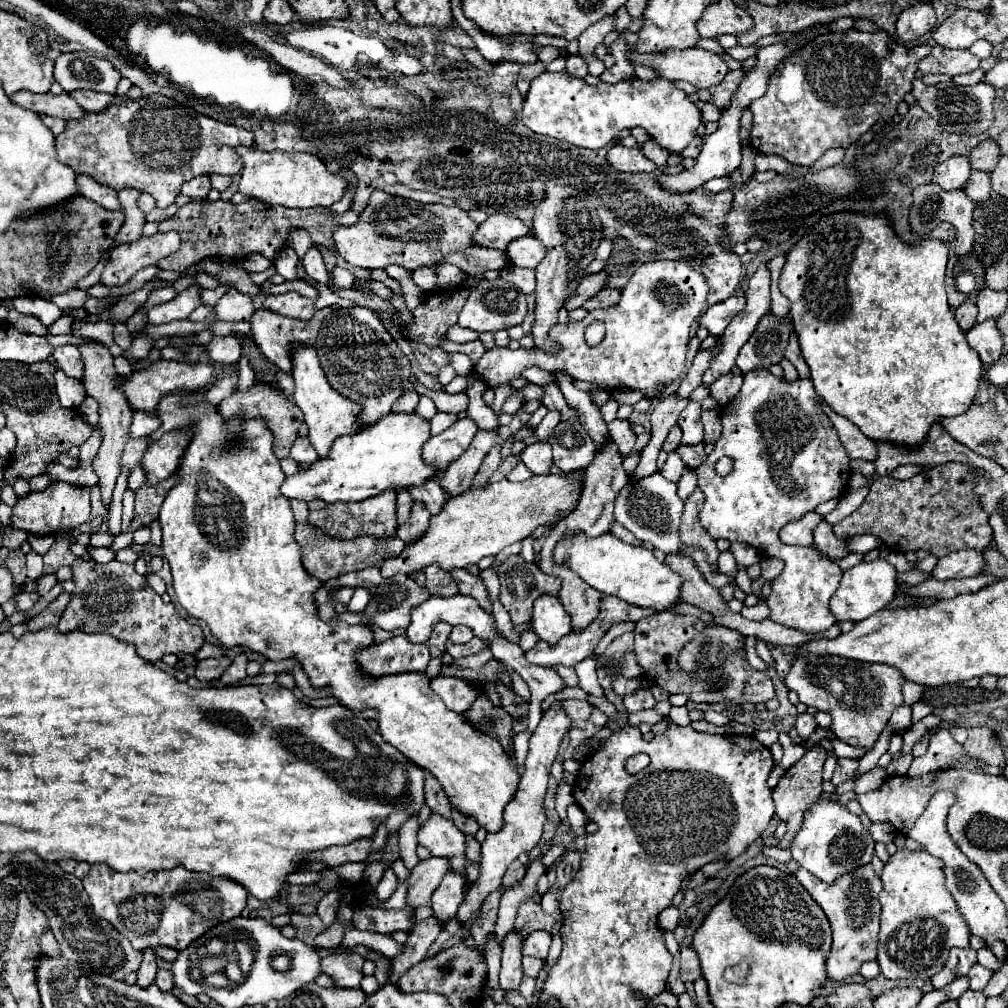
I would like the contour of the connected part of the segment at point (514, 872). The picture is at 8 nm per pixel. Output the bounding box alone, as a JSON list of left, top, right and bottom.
[502,860,526,888]

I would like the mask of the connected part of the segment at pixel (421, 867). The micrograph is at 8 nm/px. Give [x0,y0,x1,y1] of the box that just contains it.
[408,856,450,908]

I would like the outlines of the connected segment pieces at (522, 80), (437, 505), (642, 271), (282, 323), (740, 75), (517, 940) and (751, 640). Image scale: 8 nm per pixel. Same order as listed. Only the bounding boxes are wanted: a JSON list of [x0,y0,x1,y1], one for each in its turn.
[[518,60,546,96],[406,480,446,514],[472,260,706,400],[250,308,331,372],[708,70,744,110],[500,930,522,988],[746,636,766,671]]

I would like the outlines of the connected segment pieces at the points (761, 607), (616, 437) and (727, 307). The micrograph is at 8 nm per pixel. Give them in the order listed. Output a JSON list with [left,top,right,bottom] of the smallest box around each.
[[740,600,768,620],[608,420,636,454],[700,296,744,336]]

